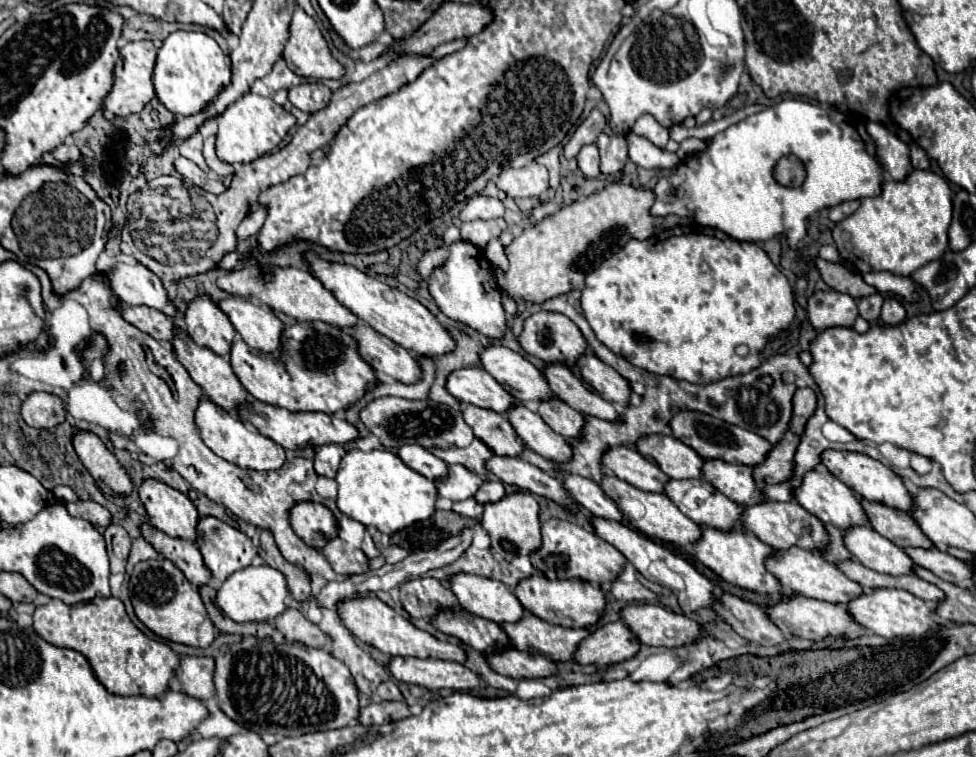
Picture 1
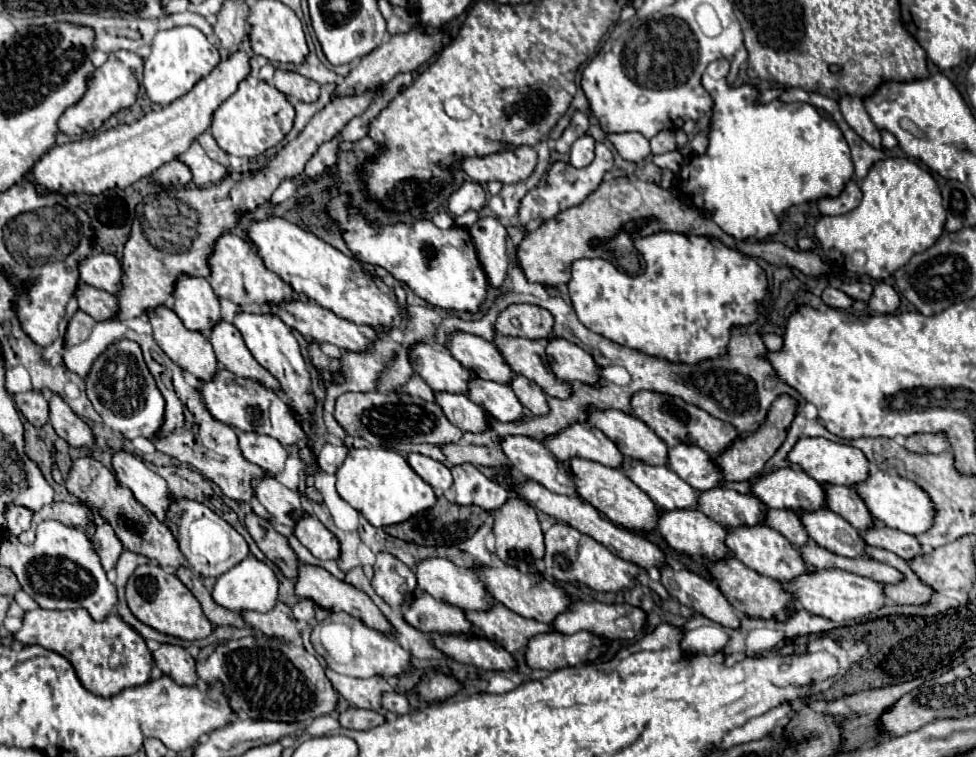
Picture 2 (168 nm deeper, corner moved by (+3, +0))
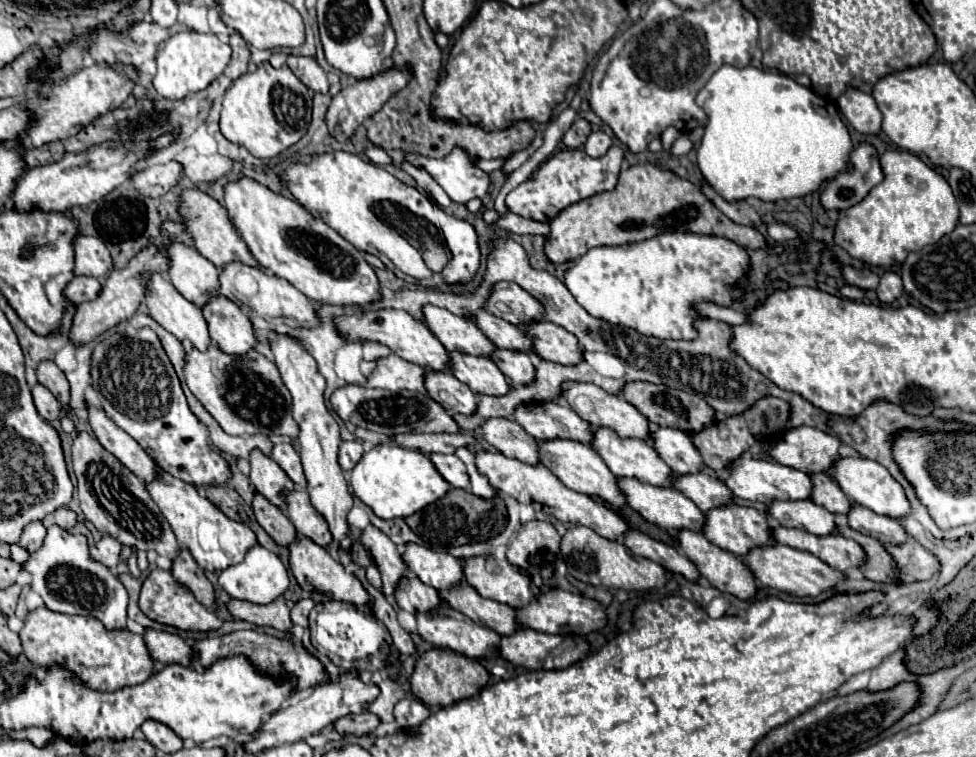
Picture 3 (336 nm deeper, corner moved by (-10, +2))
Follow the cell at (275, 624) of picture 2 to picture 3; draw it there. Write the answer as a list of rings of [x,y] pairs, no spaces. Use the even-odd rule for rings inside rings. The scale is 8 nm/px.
[[[280,597],[268,605],[256,605],[256,603],[232,599],[228,605],[228,611],[236,619],[242,619],[242,621],[248,621],[254,625],[268,625],[268,627],[274,627],[274,629],[286,633],[292,629],[292,621],[290,621],[292,607],[294,607],[294,603],[284,597]]]

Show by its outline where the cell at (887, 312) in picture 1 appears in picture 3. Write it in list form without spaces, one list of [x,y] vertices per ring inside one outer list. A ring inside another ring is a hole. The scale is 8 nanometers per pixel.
[[[884,273],[882,279],[880,279],[880,285],[876,289],[878,293],[878,299],[882,303],[892,303],[896,301],[900,295],[902,295],[902,279],[896,275],[896,273]]]

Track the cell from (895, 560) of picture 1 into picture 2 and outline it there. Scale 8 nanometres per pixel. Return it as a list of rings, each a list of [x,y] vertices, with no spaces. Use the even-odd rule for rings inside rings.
[[[819,509],[799,513],[799,521],[819,547],[843,557],[865,557],[865,541],[859,537],[859,531],[851,523],[841,519],[841,515],[829,509]]]

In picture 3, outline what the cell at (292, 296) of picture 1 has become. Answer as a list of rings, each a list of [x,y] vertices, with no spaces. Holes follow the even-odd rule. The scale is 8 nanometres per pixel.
[[[198,189],[184,191],[180,213],[188,225],[188,233],[192,235],[194,245],[200,251],[200,255],[204,255],[218,269],[224,269],[228,263],[240,261],[240,263],[256,267],[260,271],[268,271],[262,265],[258,265],[258,261],[254,261],[254,255],[250,253],[250,249],[246,249],[246,243],[242,241],[242,237],[238,237],[238,229],[234,229],[234,225],[230,225],[230,219],[226,217],[226,209],[216,199],[212,199],[210,195],[206,195]]]

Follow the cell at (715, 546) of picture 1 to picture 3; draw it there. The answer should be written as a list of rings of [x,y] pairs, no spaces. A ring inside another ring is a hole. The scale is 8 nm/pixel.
[[[620,479],[620,489],[624,491],[624,495],[628,497],[628,505],[638,511],[646,521],[656,523],[658,527],[666,529],[666,531],[682,531],[682,529],[690,529],[690,531],[704,531],[706,525],[706,515],[698,509],[698,505],[694,505],[694,501],[690,501],[684,493],[680,493],[678,489],[670,489],[670,487],[654,487],[654,485],[646,485],[640,483],[638,479]]]

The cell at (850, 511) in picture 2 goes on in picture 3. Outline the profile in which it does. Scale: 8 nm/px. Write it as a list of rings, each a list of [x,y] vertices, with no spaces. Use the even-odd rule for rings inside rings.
[[[812,473],[812,485],[814,485],[814,493],[812,493],[812,501],[826,507],[832,513],[840,513],[846,515],[852,509],[852,501],[846,497],[846,493],[842,493],[838,481],[834,481],[834,477],[830,477],[828,473]]]

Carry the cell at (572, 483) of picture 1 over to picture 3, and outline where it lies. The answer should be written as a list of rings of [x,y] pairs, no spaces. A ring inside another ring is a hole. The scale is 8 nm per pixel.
[[[490,419],[482,425],[484,439],[494,445],[506,457],[520,459],[528,465],[540,465],[538,461],[538,439],[530,437],[512,419]]]

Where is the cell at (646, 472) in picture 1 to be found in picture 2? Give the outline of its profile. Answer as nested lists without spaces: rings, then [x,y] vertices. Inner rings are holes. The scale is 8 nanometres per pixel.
[[[587,421],[573,423],[567,429],[545,437],[543,445],[559,461],[565,461],[569,457],[583,457],[583,459],[597,461],[613,469],[617,469],[623,461],[621,451]]]

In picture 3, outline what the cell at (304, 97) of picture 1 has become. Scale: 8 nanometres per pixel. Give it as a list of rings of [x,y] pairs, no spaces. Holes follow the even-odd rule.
[[[288,57],[288,67],[292,73],[314,93],[328,93],[328,81],[316,59],[312,57]]]

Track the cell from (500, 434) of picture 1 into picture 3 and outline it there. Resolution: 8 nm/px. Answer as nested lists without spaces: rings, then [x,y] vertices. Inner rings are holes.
[[[426,371],[426,389],[430,397],[438,401],[450,415],[470,415],[474,409],[478,409],[476,393],[468,385],[460,383],[452,373]]]

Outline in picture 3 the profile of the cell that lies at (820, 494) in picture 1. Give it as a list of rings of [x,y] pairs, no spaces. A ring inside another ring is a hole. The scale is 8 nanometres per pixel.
[[[740,457],[728,471],[726,485],[730,491],[744,499],[744,501],[760,501],[760,503],[772,503],[772,501],[804,501],[812,497],[812,481],[808,473],[802,473],[798,469],[790,469],[786,465],[778,465],[776,461],[760,461],[760,459],[746,459]]]

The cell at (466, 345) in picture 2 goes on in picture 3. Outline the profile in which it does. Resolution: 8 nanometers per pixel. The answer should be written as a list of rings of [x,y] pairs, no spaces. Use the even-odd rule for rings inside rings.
[[[426,305],[424,323],[448,351],[470,353],[474,357],[494,355],[494,343],[470,319],[452,315],[450,311],[440,307]]]

